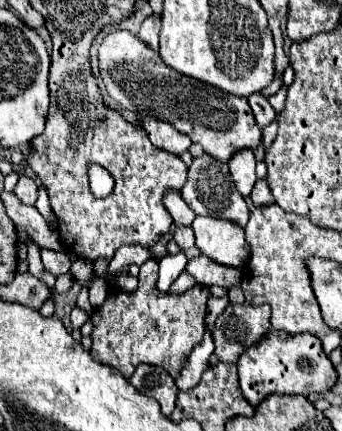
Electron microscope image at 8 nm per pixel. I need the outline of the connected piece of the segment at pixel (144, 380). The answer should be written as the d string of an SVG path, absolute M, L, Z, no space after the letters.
M142 363L130 377L130 383L144 395L154 397L160 403L160 409L164 415L172 413L174 401L178 395L178 387L176 387L174 379L162 367Z

